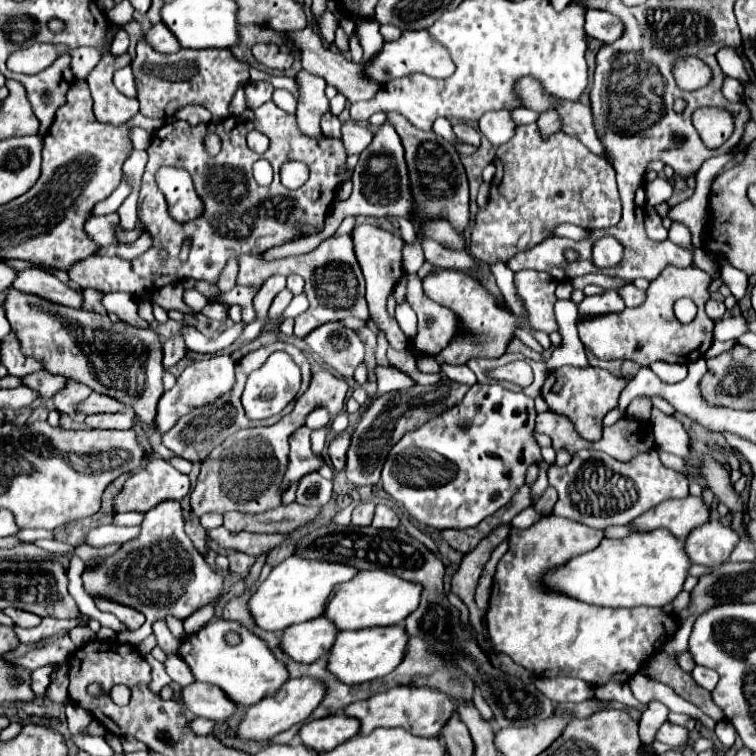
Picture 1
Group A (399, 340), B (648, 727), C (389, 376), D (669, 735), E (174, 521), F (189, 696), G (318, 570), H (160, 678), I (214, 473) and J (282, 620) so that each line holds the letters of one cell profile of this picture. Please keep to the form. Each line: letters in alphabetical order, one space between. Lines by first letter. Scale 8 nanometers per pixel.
A
B
C
D
E
F
G J
H
I

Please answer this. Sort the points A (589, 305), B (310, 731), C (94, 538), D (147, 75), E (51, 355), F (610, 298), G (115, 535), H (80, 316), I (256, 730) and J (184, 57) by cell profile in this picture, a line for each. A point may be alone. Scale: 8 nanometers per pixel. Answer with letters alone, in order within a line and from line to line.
A F
B
C G
D J
E H
I

